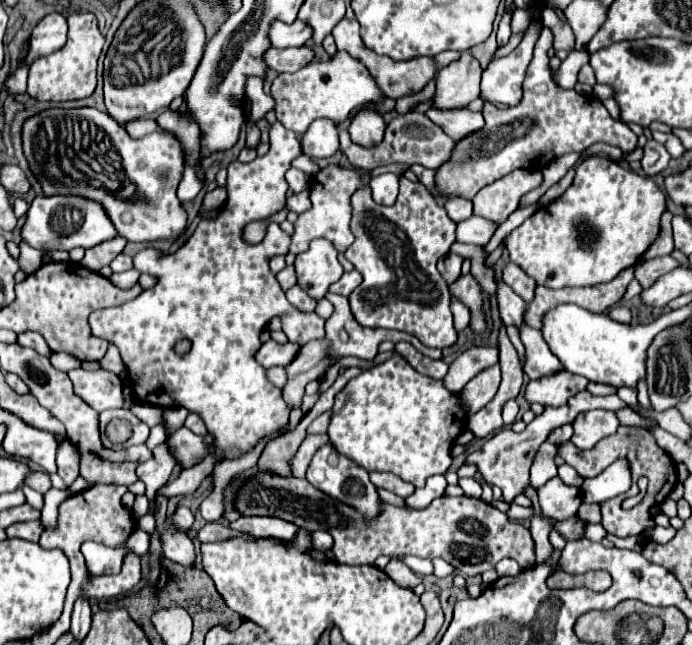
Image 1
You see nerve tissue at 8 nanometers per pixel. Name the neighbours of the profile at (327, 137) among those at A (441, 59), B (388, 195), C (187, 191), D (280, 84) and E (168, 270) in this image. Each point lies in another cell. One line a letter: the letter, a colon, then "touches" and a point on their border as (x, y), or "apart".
A: apart
B: apart
C: apart
D: touches (319, 118)
E: touches (301, 146)

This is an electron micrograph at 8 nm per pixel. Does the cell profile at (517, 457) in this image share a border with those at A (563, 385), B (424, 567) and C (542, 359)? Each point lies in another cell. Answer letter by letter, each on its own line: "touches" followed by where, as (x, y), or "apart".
A: touches (567, 400)
B: apart
C: apart

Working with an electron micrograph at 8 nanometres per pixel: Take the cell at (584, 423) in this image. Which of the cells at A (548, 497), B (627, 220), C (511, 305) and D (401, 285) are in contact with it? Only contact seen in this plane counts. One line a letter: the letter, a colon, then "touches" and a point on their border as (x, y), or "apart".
A: apart
B: apart
C: apart
D: apart

